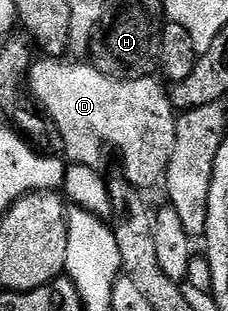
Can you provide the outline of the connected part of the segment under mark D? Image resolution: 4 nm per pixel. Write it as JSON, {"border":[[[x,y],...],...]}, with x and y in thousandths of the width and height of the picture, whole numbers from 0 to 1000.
{"border":[[[289,186],[154,190],[132,209],[123,293],[206,367],[263,405],[281,502],[307,527],[377,527],[425,543],[447,514],[447,473],[469,463],[535,498],[544,572],[575,598],[610,611],[645,611],[675,588],[706,582],[728,563],[728,540],[754,508],[754,482],[772,469],[772,405],[781,373],[746,299],[689,270],[689,254],[636,244],[610,257],[513,257],[487,244],[439,238],[408,206],[303,206]]]}

